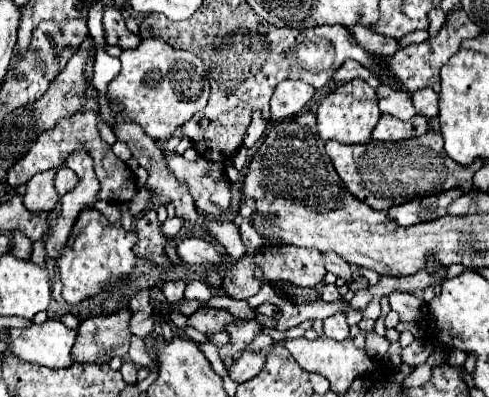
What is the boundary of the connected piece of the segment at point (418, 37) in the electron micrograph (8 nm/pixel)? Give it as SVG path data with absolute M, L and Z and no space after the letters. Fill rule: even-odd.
M415 31L415 33L409 33L403 39L399 39L399 47L407 47L411 43L423 43L425 39L429 39L427 31Z

